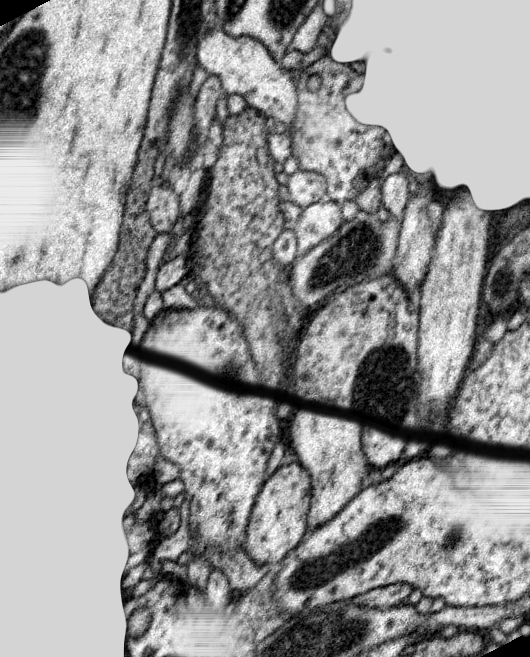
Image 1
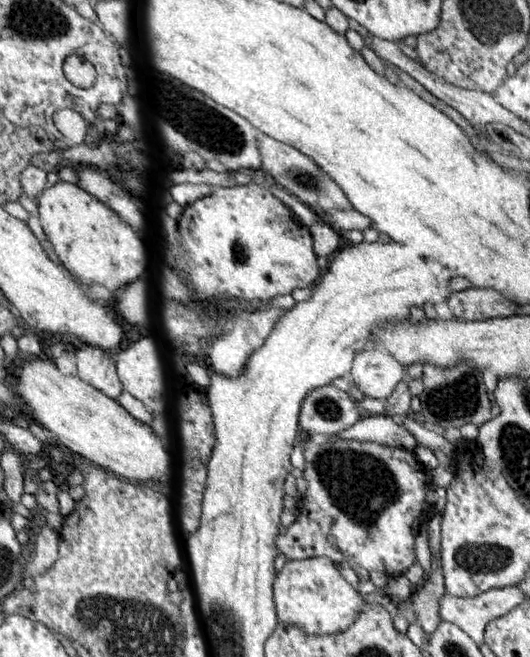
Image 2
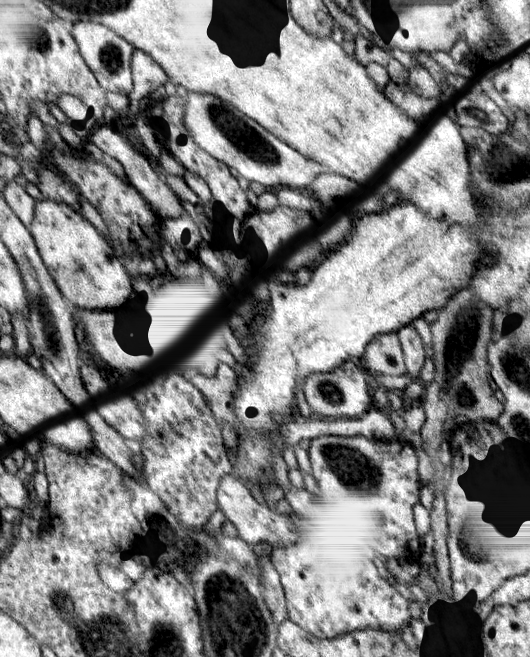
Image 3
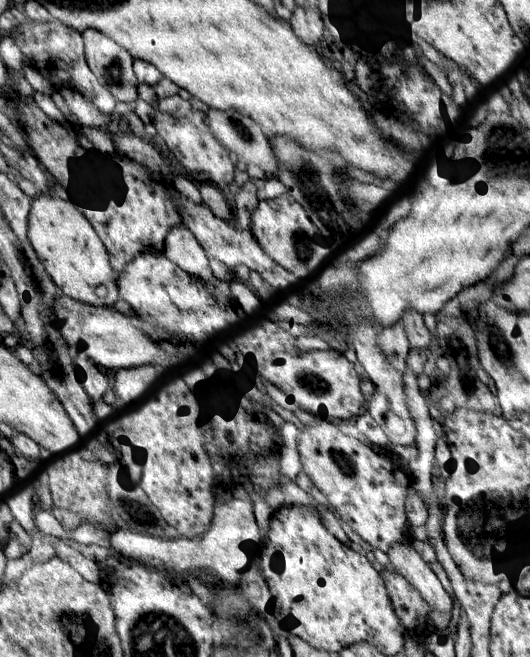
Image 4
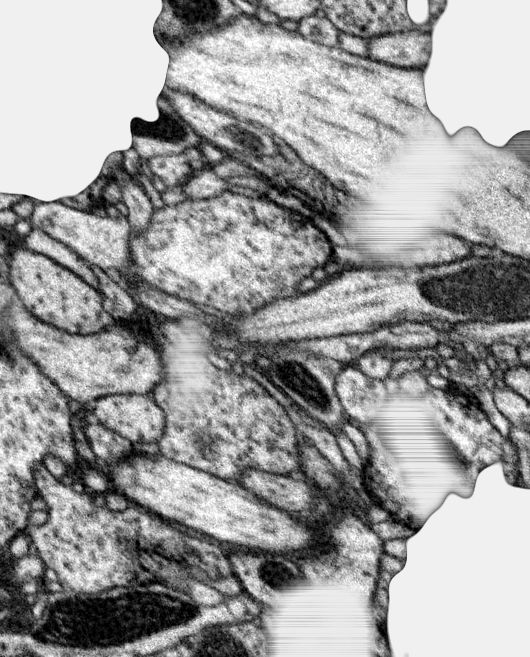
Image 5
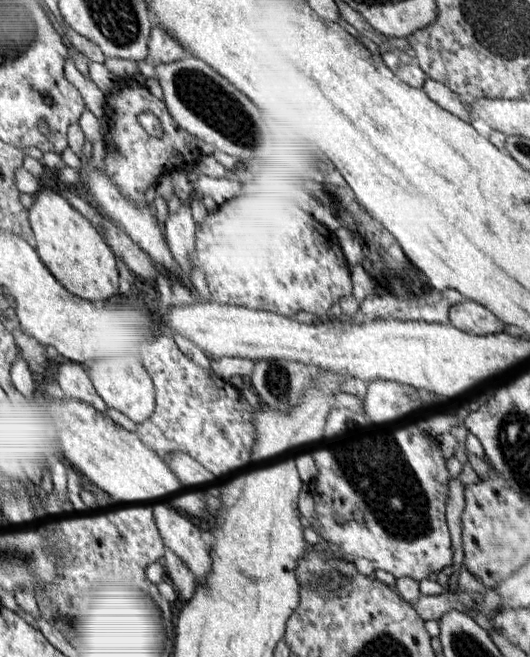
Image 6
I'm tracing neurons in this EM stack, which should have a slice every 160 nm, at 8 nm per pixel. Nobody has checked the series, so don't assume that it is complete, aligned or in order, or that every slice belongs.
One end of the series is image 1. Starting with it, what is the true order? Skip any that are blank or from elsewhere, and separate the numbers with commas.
1, 5, 6, 2, 3, 4

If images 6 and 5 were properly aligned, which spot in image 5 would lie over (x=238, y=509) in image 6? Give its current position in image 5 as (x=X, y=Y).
(x=296, y=524)

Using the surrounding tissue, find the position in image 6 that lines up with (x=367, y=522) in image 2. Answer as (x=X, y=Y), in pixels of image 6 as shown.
(x=375, y=504)

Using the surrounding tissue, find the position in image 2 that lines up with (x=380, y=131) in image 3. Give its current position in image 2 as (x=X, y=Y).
(x=356, y=112)

